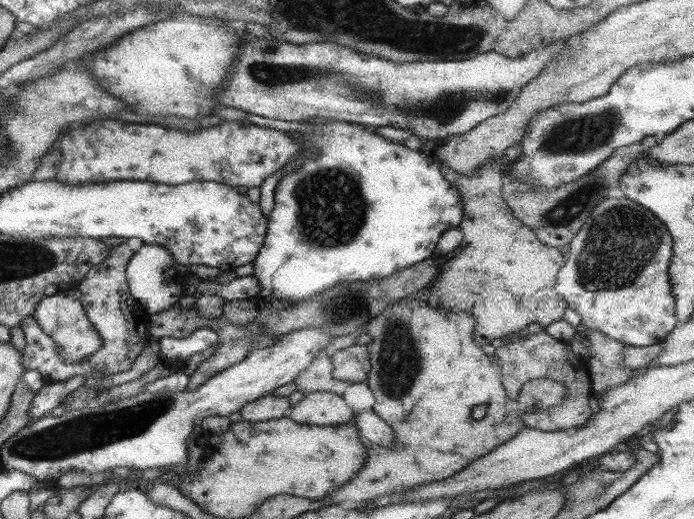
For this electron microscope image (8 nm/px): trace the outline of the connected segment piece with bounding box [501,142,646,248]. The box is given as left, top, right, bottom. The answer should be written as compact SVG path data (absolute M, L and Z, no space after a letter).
M635 143L629 146L622 146L611 152L609 158L605 158L599 166L595 166L591 172L575 178L573 182L559 184L555 188L541 188L531 186L527 182L515 180L504 173L502 179L501 198L505 200L507 208L511 214L523 222L529 230L537 237L539 242L551 248L559 248L564 244L569 244L569 240L575 236L580 226L587 220L593 207L597 206L603 199L611 197L619 198L621 192L618 189L619 179L629 163L641 157L646 148L641 143Z

